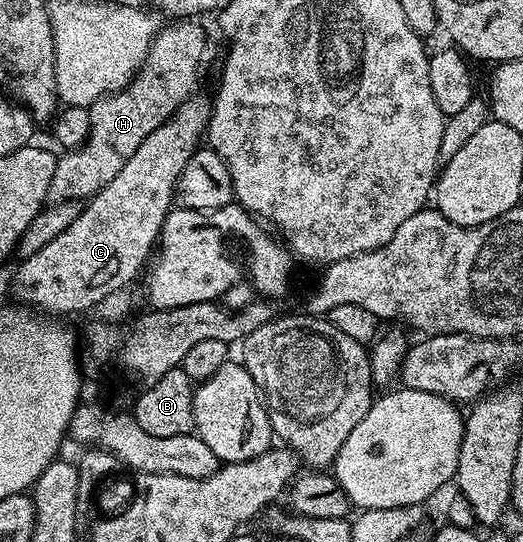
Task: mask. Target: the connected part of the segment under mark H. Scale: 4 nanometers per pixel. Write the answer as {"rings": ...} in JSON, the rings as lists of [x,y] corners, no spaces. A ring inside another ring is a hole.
{"rings":[[[177,20],[172,23],[174,26],[166,25],[158,30],[147,52],[145,62],[133,75],[133,81],[126,84],[123,89],[117,90],[114,94],[105,95],[88,107],[91,116],[91,132],[81,145],[66,149],[58,157],[55,176],[51,176],[49,185],[48,201],[50,203],[73,204],[78,201],[76,198],[88,200],[107,184],[111,184],[111,180],[115,180],[115,175],[119,173],[119,168],[123,168],[123,164],[127,164],[127,160],[135,156],[135,148],[139,148],[139,144],[143,144],[143,140],[147,140],[147,136],[155,132],[155,128],[162,126],[179,108],[179,104],[186,102],[196,91],[193,89],[197,86],[197,69],[205,58],[205,30],[193,22],[196,21]]]}

